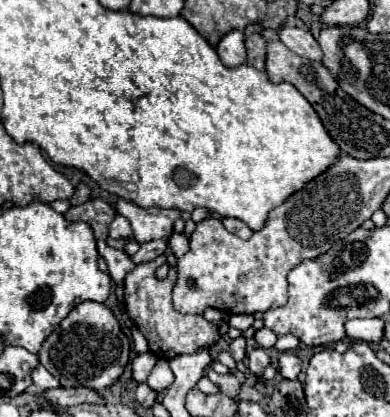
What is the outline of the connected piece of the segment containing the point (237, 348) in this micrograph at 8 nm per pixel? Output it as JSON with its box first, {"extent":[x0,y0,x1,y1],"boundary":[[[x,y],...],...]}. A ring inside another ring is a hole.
{"extent":[230,336,246,362],"boundary":[[[238,336],[238,338],[232,340],[232,344],[230,344],[230,354],[232,354],[232,358],[234,358],[236,362],[240,362],[240,360],[244,358],[244,354],[246,354],[246,338],[244,338],[244,336]]]}

